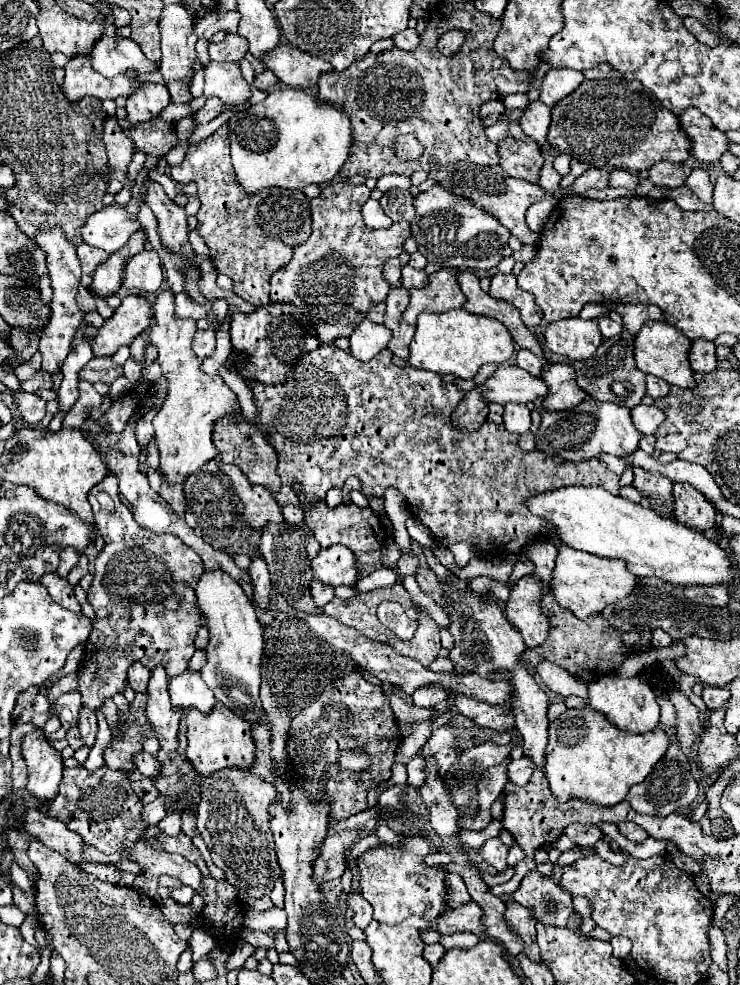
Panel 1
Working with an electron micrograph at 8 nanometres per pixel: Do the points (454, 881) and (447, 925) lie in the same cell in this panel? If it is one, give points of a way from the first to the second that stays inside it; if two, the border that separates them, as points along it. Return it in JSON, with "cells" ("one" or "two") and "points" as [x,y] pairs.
{"cells":"two","points":[[451,910],[456,910],[456,908],[460,908],[460,906],[464,906],[464,904],[468,904],[468,902],[472,901]]}

